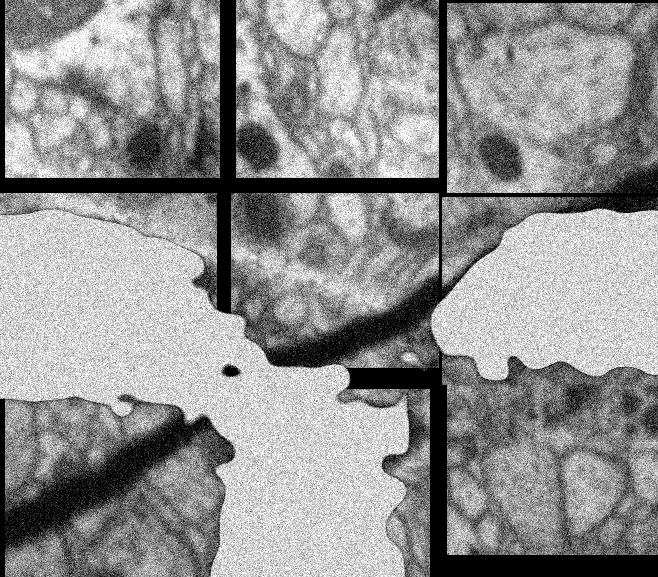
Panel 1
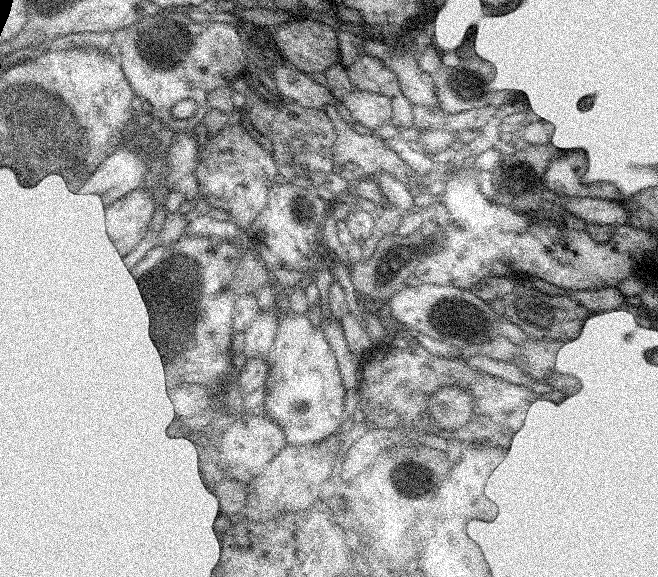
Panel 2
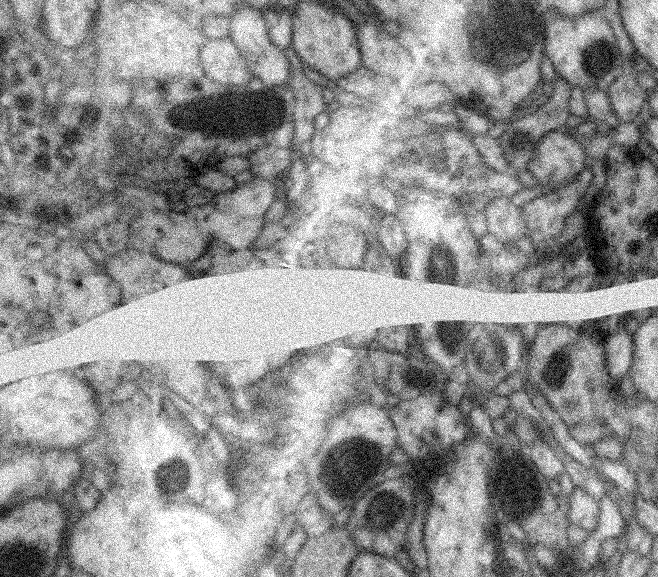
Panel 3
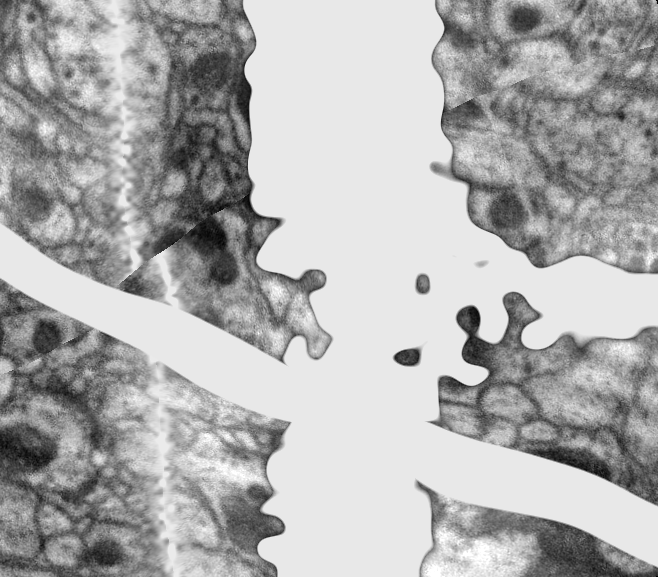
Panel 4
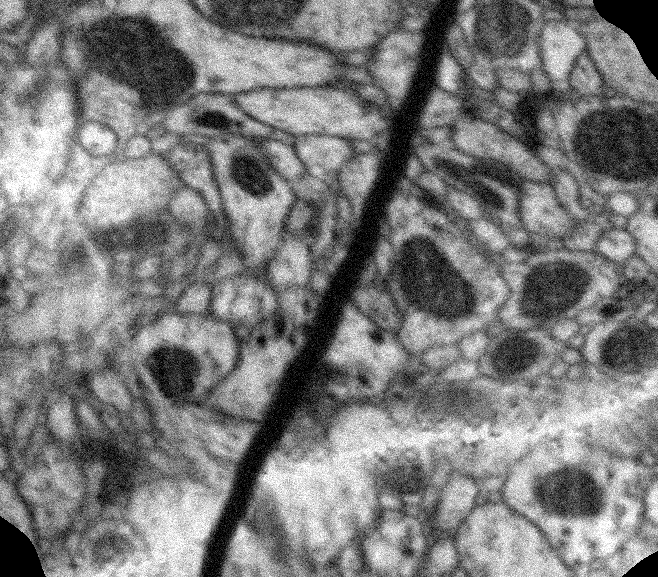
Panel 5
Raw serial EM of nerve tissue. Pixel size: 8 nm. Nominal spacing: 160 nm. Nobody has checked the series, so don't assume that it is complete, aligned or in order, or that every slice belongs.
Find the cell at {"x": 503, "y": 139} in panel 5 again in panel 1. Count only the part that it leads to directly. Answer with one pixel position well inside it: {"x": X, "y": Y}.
{"x": 145, "y": 425}

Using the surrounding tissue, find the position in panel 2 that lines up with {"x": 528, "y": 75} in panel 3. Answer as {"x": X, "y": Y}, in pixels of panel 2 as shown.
{"x": 218, "y": 33}

